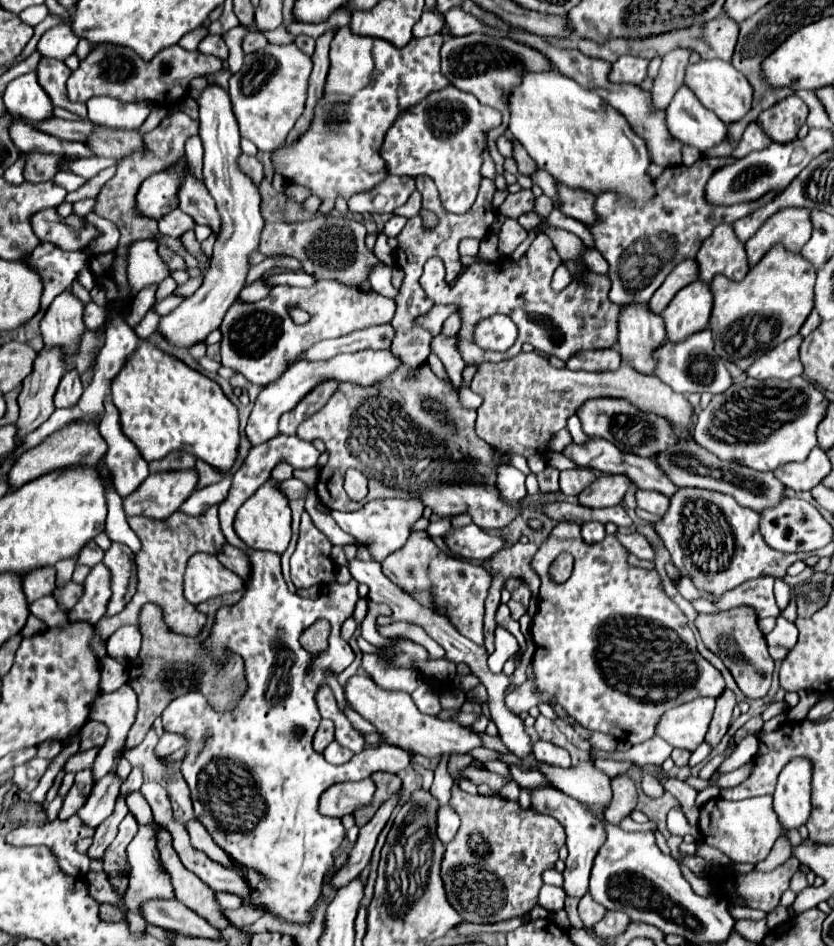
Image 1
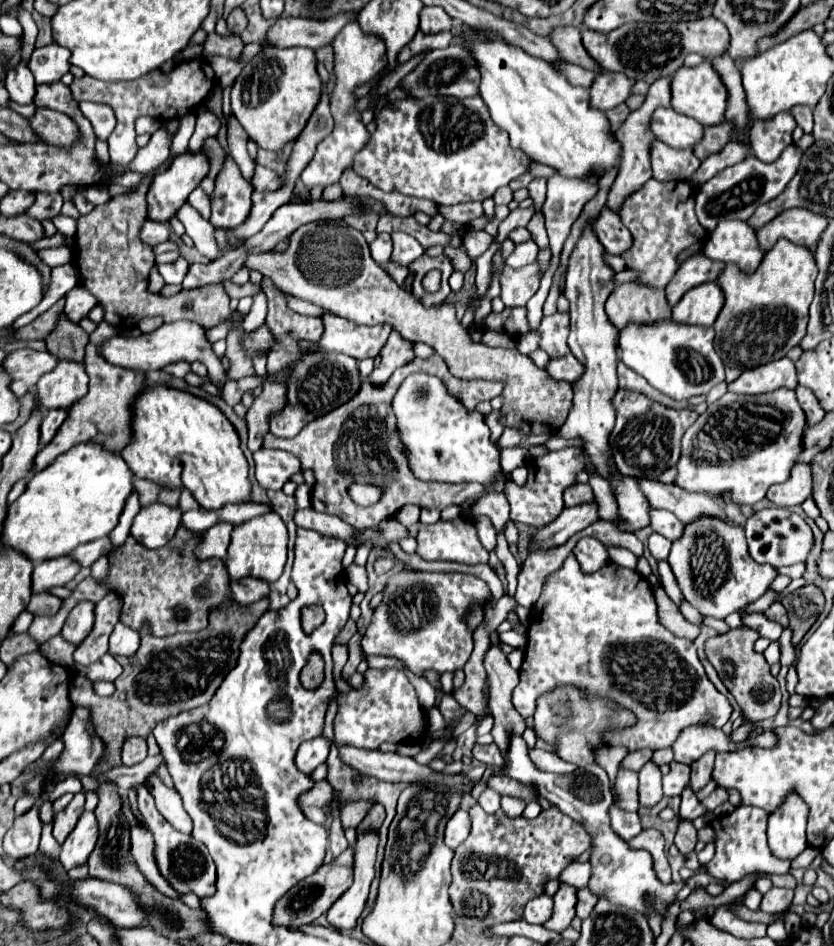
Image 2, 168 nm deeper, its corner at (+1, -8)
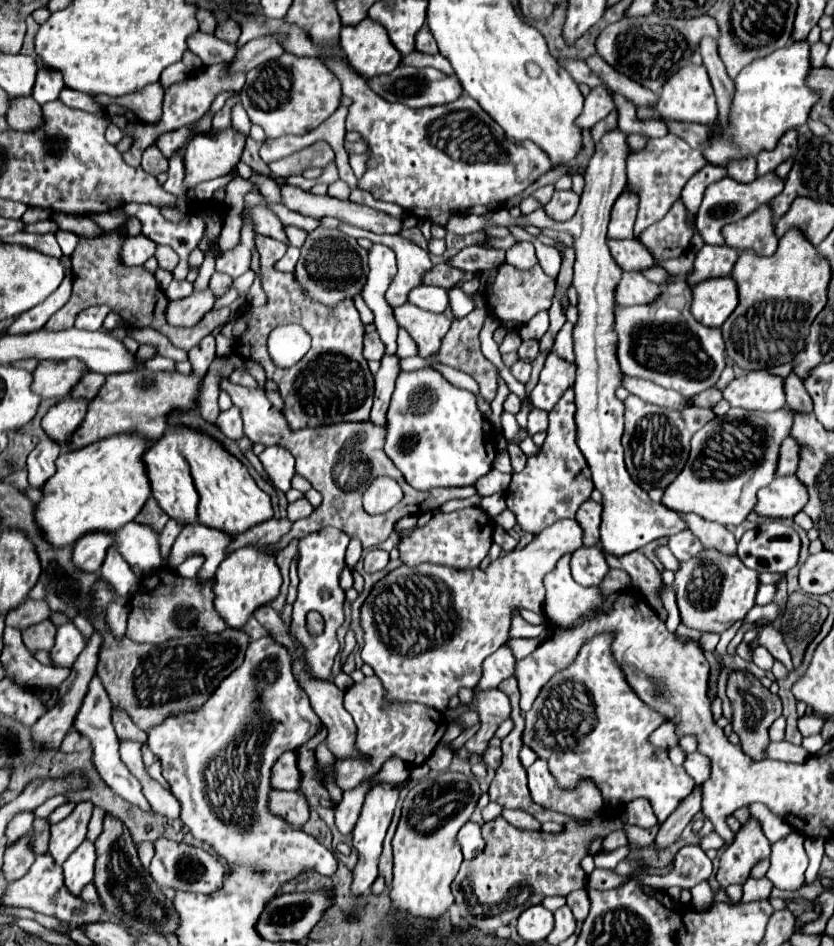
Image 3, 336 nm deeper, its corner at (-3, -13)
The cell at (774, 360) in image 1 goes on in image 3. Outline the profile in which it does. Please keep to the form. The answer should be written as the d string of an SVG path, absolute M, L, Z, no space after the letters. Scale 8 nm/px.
M766 370L748 372L740 378L734 378L722 394L730 406L740 406L746 410L772 412L786 406L784 378Z

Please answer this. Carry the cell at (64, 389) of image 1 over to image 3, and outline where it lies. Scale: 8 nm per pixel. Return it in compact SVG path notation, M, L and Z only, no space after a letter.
M42 438L36 448L28 456L28 482L34 488L40 488L54 472L54 460L62 450L60 442L52 442L52 438Z

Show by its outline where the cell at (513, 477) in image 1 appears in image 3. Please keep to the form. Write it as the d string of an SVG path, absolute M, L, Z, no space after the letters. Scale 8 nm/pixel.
M422 368L414 372L402 372L396 380L396 390L388 408L388 436L384 452L392 458L396 468L404 474L406 482L416 490L432 490L440 487L463 487L476 484L478 478L492 470L496 456L494 430L484 414L478 410L476 394L452 386L434 368Z

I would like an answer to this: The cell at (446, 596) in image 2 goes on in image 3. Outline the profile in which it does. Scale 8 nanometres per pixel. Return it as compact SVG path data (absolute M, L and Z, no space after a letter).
M560 520L540 534L534 536L530 544L520 550L512 550L492 562L486 570L454 570L446 566L420 564L416 568L400 566L392 570L386 578L376 582L370 596L362 606L362 628L364 628L364 648L362 660L370 664L380 676L388 700L396 702L420 702L440 712L446 710L450 696L458 694L462 686L474 688L482 676L482 662L486 656L496 652L508 640L510 614L514 608L528 608L542 614L544 584L542 578L556 566L556 562L582 546L580 524L570 520Z

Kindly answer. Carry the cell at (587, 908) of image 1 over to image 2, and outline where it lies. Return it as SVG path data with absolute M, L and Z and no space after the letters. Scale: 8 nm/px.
M588 887L578 889L578 891L576 891L576 897L578 897L578 903L576 903L576 915L578 915L580 919L584 919L584 917L588 917L588 913L592 913L592 909L594 909L598 897L596 897Z

